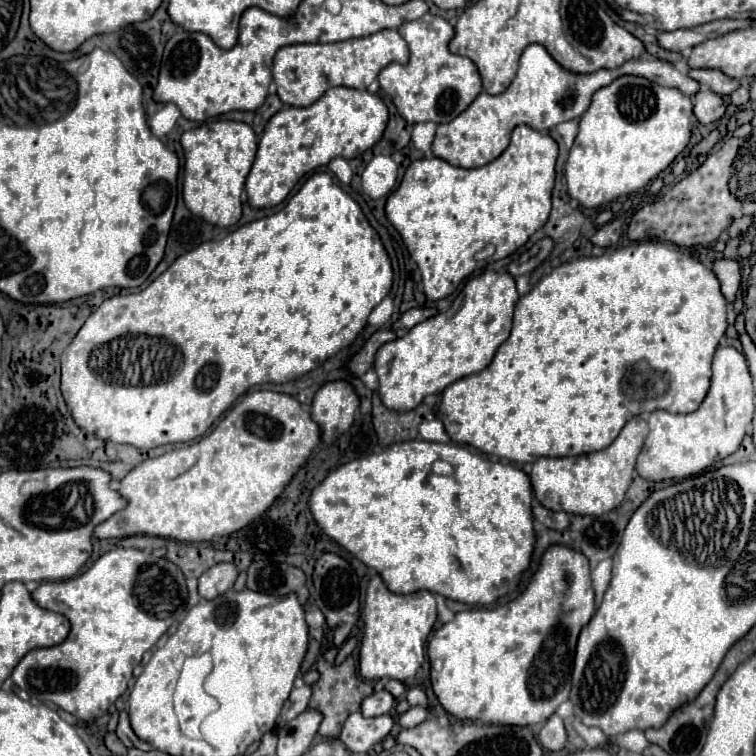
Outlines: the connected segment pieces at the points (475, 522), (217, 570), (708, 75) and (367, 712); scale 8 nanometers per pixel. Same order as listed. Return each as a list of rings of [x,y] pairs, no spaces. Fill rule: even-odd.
[[[414,439],[392,443],[382,453],[372,453],[336,467],[314,487],[310,511],[318,527],[366,567],[376,569],[392,593],[426,589],[460,603],[490,605],[514,591],[520,573],[530,565],[534,551],[530,501],[532,485],[522,469],[488,461],[462,445]],[[436,459],[448,461],[454,473],[450,477],[432,473],[430,465]]]
[[[218,563],[198,579],[198,593],[202,599],[216,599],[220,593],[232,589],[236,577],[238,569],[234,563]]]
[[[690,69],[688,73],[692,79],[696,79],[700,85],[706,85],[710,87],[714,93],[718,95],[730,95],[732,91],[736,91],[742,83],[738,79],[732,79],[732,77],[726,77],[722,71],[718,69]]]
[[[378,691],[372,693],[370,697],[366,697],[362,701],[362,715],[364,717],[378,717],[378,715],[386,715],[390,713],[390,709],[394,707],[394,697],[388,691]]]

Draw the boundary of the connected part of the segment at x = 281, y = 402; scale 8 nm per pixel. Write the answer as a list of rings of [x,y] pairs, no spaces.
[[[252,391],[218,423],[218,427],[200,441],[168,451],[154,459],[144,459],[120,481],[118,493],[128,505],[114,513],[108,521],[94,529],[94,537],[130,537],[130,535],[156,535],[176,541],[211,541],[215,537],[230,536],[260,517],[282,489],[290,483],[292,475],[308,461],[312,449],[320,443],[320,429],[302,405],[284,393]]]

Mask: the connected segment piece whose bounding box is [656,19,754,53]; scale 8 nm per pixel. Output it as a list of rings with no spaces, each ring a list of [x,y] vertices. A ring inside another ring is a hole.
[[[724,19],[724,21],[712,21],[712,23],[704,23],[704,25],[690,27],[690,29],[658,33],[656,39],[658,39],[658,45],[662,49],[682,53],[686,49],[692,49],[692,47],[704,43],[706,39],[720,37],[724,33],[744,29],[744,27],[752,27],[752,25],[754,25],[754,21],[750,21],[750,19],[742,19],[742,21],[740,19]]]

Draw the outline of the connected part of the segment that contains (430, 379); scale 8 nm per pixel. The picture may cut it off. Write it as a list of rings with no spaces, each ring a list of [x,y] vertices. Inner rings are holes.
[[[486,271],[468,281],[464,303],[452,317],[438,313],[412,327],[404,337],[384,343],[374,361],[382,403],[394,411],[410,411],[426,395],[442,393],[450,383],[488,367],[496,349],[510,335],[518,297],[510,273]]]

